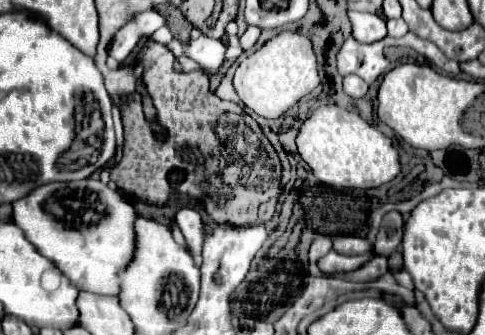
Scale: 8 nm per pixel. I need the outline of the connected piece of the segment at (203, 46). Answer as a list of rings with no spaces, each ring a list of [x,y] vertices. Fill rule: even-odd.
[[[173,38],[167,48],[173,52],[175,58],[187,56],[195,61],[199,66],[203,66],[206,72],[217,71],[217,68],[223,64],[223,54],[225,54],[225,44],[221,40],[213,38],[197,38],[188,42],[181,42]]]

